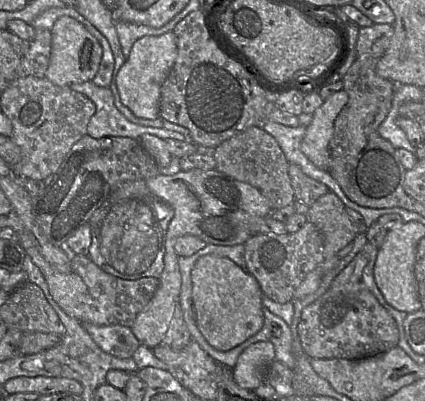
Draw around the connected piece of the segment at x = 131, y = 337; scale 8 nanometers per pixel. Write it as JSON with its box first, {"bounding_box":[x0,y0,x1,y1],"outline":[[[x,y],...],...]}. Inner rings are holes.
{"bounding_box":[82,323,141,359],"outline":[[[82,323],[95,343],[106,353],[120,359],[132,358],[141,345],[131,329],[122,325]]]}

